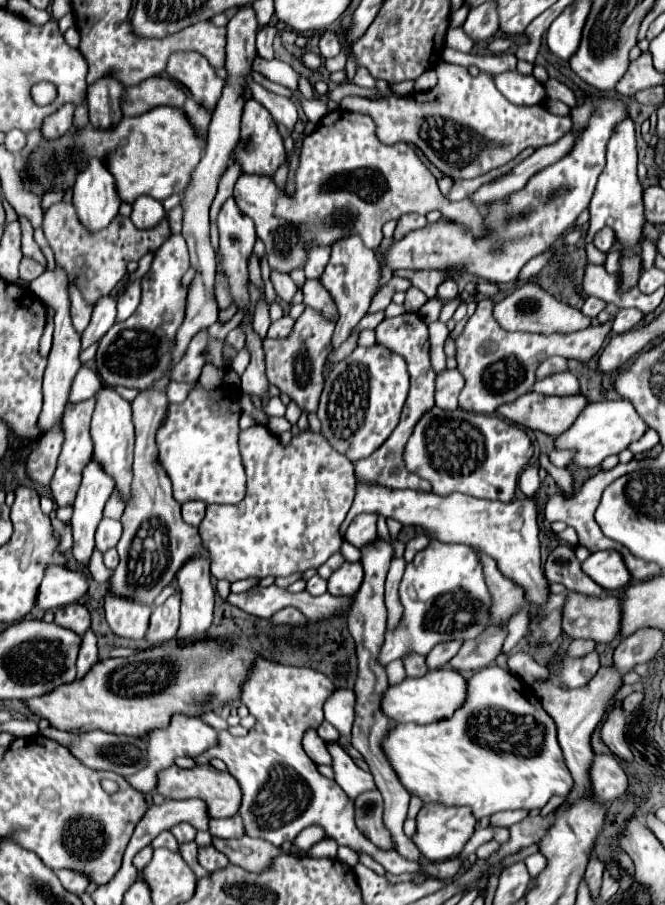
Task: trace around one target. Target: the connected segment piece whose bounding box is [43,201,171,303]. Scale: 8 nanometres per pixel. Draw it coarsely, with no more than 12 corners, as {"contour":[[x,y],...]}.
{"contour":[[69,201],[43,231],[57,265],[95,303],[123,281],[129,261],[157,251],[167,221],[137,229],[121,213],[89,231]]}

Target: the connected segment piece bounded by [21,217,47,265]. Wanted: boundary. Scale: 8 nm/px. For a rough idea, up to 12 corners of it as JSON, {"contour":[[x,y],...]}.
{"contour":[[21,217],[21,250],[25,257],[47,265],[33,239],[33,225]]}

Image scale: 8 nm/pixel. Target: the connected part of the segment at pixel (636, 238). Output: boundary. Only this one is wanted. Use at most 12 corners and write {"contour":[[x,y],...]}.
{"contour":[[625,117],[589,205],[586,244],[609,225],[621,243],[621,291],[643,273],[643,187]]}

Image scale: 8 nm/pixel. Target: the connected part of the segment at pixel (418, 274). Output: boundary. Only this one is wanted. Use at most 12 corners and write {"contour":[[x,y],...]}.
{"contour":[[395,271],[435,297],[435,289],[457,271]]}

